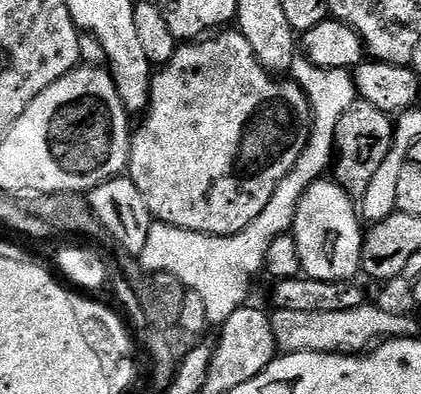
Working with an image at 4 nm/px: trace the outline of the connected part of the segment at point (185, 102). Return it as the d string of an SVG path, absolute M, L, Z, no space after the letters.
M226 28L205 40L194 40L189 44L179 45L175 49L172 61L165 63L159 70L162 71L159 74L157 71L150 80L150 105L144 111L144 117L141 119L143 122L139 126L137 123L130 139L128 177L135 182L140 195L144 196L144 201L148 204L154 220L192 232L215 234L221 238L238 234L244 228L248 228L248 224L252 224L252 220L256 220L256 216L260 216L264 208L268 208L268 200L272 200L272 192L276 192L280 180L288 176L288 172L304 151L311 130L309 100L293 80L279 80L270 71L265 70L260 60L256 60L252 52L252 44L244 40L244 36L237 28Z

